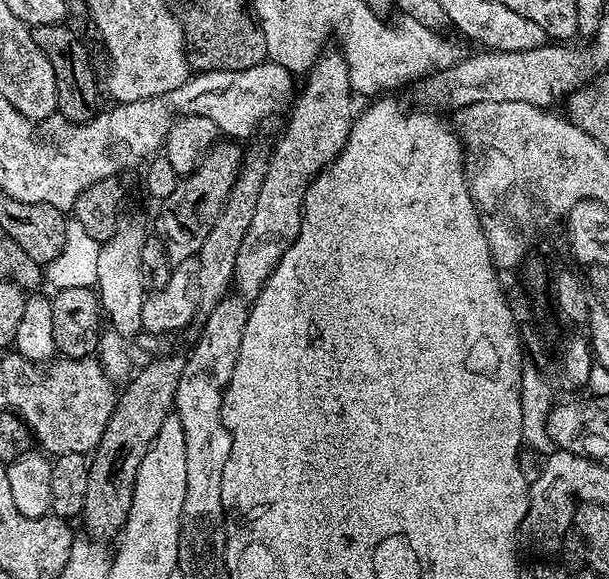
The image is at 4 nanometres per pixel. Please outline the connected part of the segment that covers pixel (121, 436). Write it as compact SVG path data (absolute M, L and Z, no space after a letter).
M169 354L158 362L149 362L141 371L128 379L129 387L125 395L116 399L111 420L101 437L101 443L91 455L89 475L87 476L87 504L83 521L88 537L94 540L116 539L119 531L125 527L127 516L131 512L131 500L135 492L135 476L143 456L147 456L149 444L159 434L163 420L174 409L177 401L179 380L183 376L186 355Z

